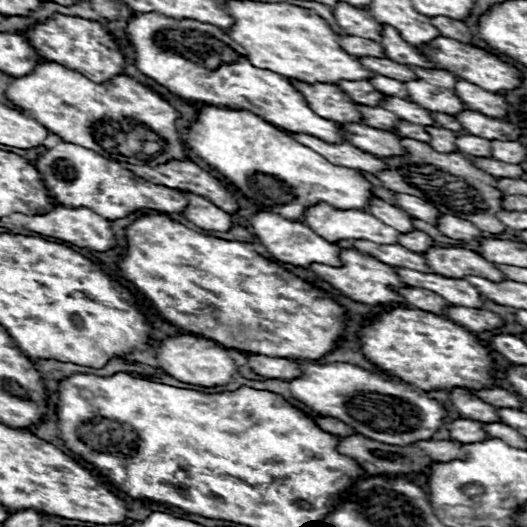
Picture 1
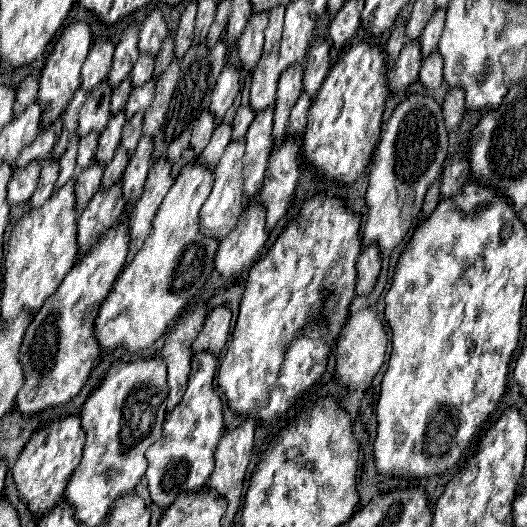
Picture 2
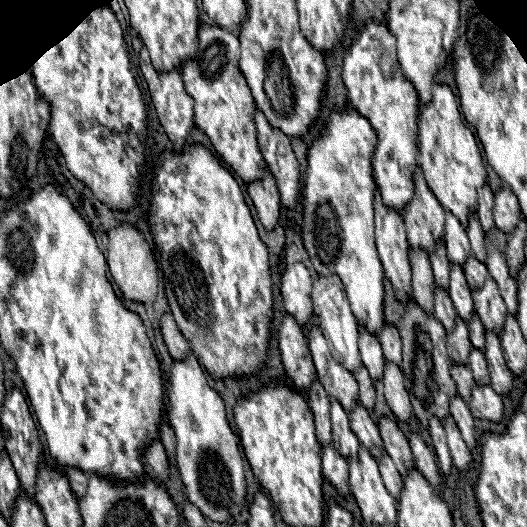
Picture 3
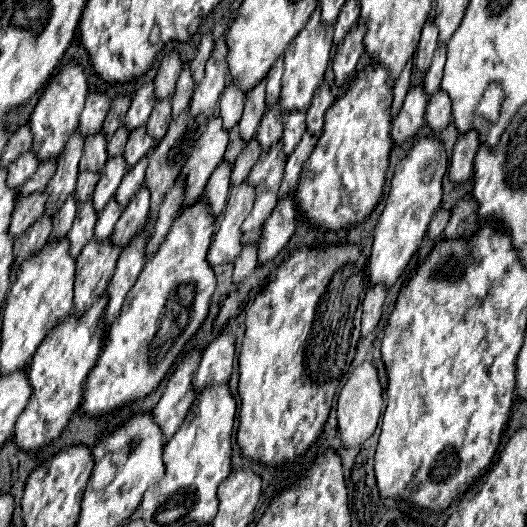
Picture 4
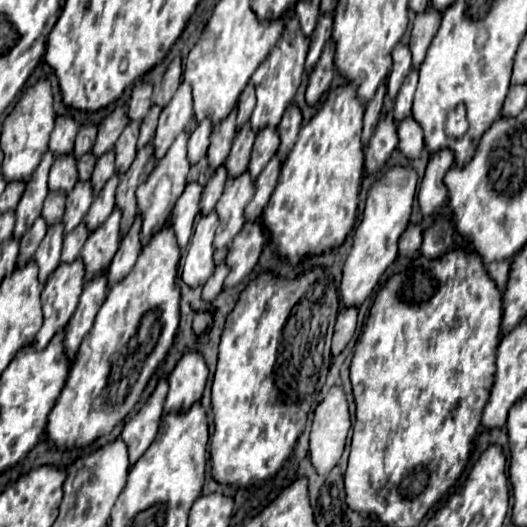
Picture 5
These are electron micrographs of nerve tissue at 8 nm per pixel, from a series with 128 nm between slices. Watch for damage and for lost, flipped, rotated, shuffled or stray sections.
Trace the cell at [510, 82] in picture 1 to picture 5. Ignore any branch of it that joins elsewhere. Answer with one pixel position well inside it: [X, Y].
[25, 136]

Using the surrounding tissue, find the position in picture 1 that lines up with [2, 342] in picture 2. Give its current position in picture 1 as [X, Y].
[187, 1]

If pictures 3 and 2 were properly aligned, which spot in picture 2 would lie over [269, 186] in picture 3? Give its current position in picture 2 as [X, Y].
[203, 352]

